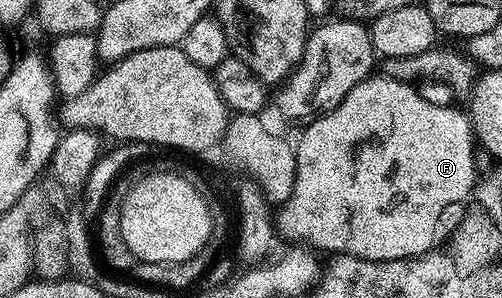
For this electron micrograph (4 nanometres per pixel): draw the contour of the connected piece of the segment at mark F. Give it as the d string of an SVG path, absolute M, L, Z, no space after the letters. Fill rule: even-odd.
M371 75L362 81L332 111L321 114L305 126L306 137L296 141L296 179L294 190L287 201L281 202L279 211L276 213L276 232L279 238L290 240L290 243L305 243L311 250L327 249L327 254L337 255L347 253L353 257L359 257L365 261L399 261L405 257L418 257L421 253L428 253L435 248L434 236L438 233L438 220L442 212L449 205L458 205L462 200L465 202L471 196L470 188L474 185L476 172L473 163L473 151L476 144L474 130L470 128L470 119L465 112L458 109L445 109L426 97L417 93L413 84L397 81L395 77L385 75Z

